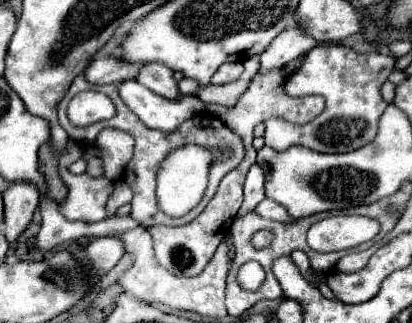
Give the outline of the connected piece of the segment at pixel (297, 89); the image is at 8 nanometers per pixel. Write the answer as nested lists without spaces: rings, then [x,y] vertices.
[[[321,43],[311,49],[293,75],[285,82],[285,91],[292,97],[323,95],[325,111],[305,125],[291,125],[281,119],[265,123],[265,145],[283,151],[291,145],[303,145],[319,153],[349,153],[367,145],[375,133],[379,117],[387,101],[381,97],[381,87],[395,69],[395,59],[381,53],[357,53],[341,43]]]

